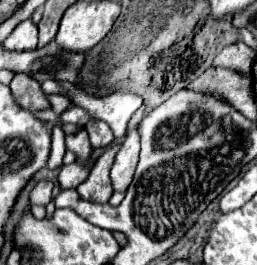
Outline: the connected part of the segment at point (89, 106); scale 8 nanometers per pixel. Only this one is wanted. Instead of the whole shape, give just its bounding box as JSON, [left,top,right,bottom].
[56,80,143,138]

